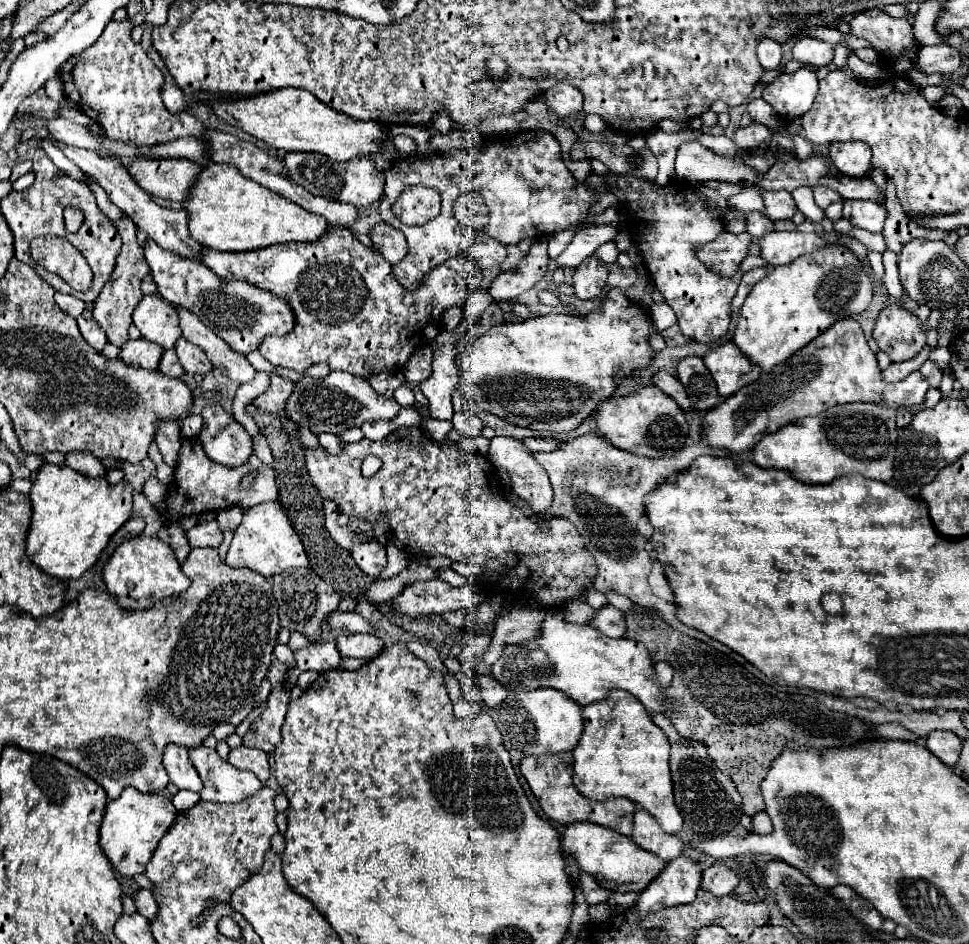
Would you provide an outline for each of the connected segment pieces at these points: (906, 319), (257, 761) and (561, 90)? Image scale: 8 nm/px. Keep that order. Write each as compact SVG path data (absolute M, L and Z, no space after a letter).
M892 302L880 310L872 336L878 348L886 352L892 362L914 358L926 344L926 334L920 328L920 320L904 310L900 302Z
M238 746L238 748L230 750L228 762L232 766L236 766L238 770L248 770L248 772L256 774L258 780L262 780L262 782L268 780L268 772L270 772L268 754L262 752L262 750L254 750L254 748L248 748L248 746Z
M566 82L556 84L554 88L548 88L544 92L544 98L546 98L548 108L552 108L558 114L558 118L566 118L566 116L582 110L582 94L580 94L580 90L566 84Z

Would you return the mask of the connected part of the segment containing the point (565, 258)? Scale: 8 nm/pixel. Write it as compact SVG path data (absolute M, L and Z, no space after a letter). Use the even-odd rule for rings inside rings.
M588 226L580 228L570 242L570 246L556 258L556 264L560 268L576 268L584 258L588 258L600 244L614 242L620 234L620 228L616 226Z

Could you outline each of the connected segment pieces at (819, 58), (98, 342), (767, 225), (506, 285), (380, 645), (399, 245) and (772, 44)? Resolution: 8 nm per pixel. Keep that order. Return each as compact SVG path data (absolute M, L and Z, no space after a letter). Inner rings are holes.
M800 38L792 48L792 58L814 68L820 68L832 62L832 46L818 38Z
M78 316L76 320L78 320L78 328L80 328L84 340L86 340L96 352L102 352L102 348L104 348L104 344L106 344L106 334L100 330L98 322L86 320L84 316Z
M748 212L746 218L748 218L748 228L746 228L746 232L750 232L752 236L764 236L764 234L768 234L768 232L774 230L774 228L772 228L772 220L766 218L766 216L760 214L760 212Z
M546 242L532 244L528 256L518 266L518 270L514 270L514 272L500 272L492 280L492 284L488 288L488 294L492 296L494 302L512 300L512 298L520 296L524 290L528 290L530 286L534 286L542 278L542 274L546 272L546 264L548 264Z
M357 633L345 638L345 634L336 638L338 648L342 650L342 656L354 656L354 658L364 658L372 660L384 650L384 640L374 636L374 634Z
M380 222L372 228L372 232L368 234L372 244L376 246L376 250L390 262L390 264L396 264L404 258L406 254L406 238L400 230L392 228L390 224L386 222Z
M770 38L758 40L758 60L760 60L762 68L778 68L782 62L780 44Z

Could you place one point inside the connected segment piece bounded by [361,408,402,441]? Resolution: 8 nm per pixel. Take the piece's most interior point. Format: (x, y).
(378, 430)

